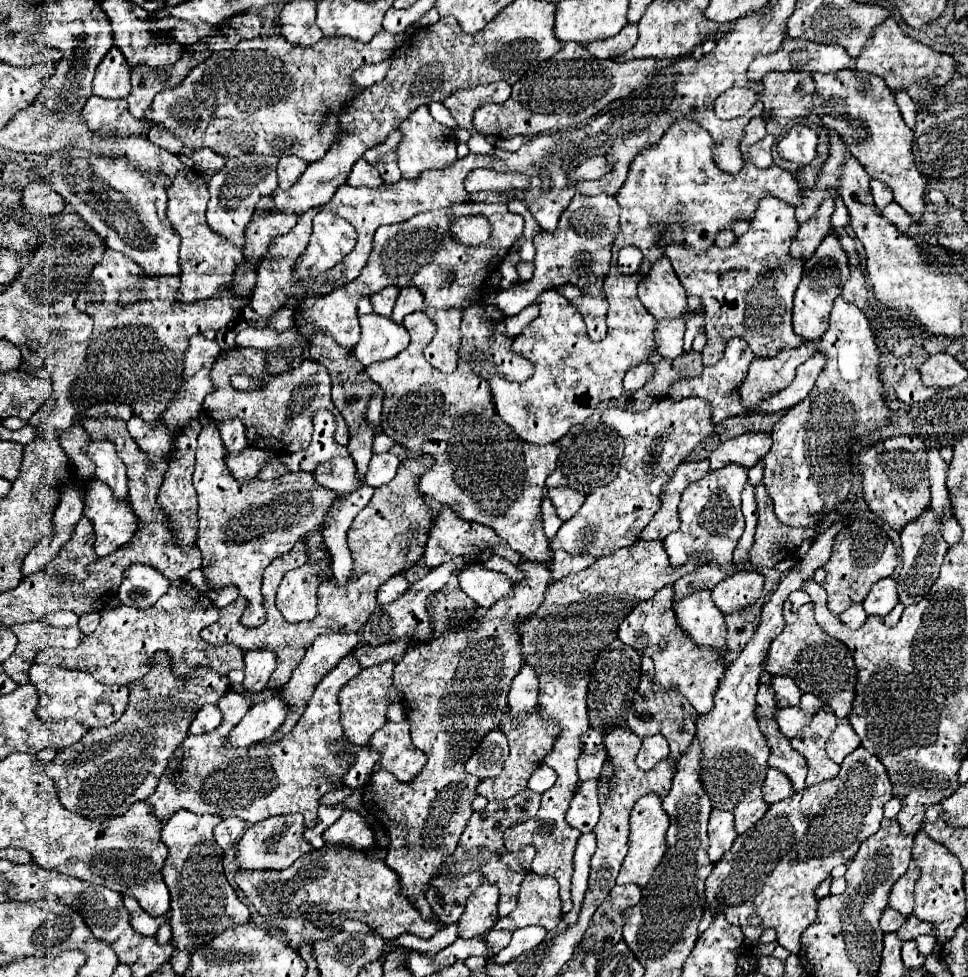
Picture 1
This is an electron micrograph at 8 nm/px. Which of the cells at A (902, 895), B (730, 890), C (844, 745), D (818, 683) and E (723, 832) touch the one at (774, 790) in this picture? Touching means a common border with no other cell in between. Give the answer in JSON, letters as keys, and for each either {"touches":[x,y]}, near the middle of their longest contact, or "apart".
{"A":"apart","B":{"touches":[782,799]},"C":"apart","D":"apart","E":"apart"}

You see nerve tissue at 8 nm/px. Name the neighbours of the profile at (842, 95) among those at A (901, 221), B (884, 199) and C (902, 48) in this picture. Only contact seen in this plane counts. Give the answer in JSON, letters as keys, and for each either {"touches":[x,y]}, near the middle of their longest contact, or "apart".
{"A":{"touches":[904,209]},"B":{"touches":[885,185]},"C":{"touches":[876,75]}}

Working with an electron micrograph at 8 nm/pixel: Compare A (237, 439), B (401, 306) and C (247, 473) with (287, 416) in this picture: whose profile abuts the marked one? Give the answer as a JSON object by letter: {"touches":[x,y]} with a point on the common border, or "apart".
{"A":{"touches":[243,425]},"B":"apart","C":{"touches":[263,448]}}

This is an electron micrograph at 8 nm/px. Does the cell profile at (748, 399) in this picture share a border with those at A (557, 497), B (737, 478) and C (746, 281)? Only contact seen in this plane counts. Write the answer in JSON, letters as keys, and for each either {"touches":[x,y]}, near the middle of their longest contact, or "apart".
{"A":"apart","B":"apart","C":{"touches":[780,351]}}

